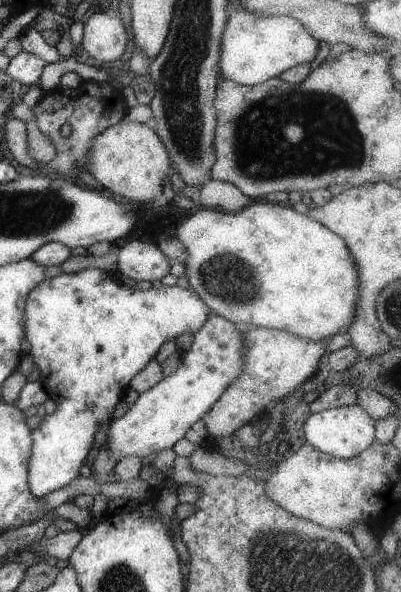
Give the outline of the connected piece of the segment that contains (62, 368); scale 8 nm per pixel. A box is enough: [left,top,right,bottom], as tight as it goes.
[24,269,210,499]

